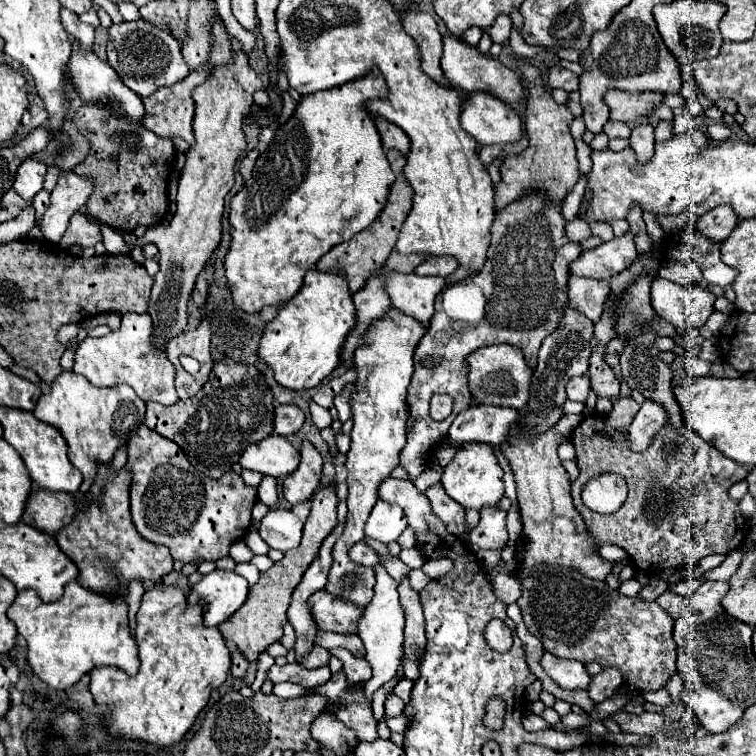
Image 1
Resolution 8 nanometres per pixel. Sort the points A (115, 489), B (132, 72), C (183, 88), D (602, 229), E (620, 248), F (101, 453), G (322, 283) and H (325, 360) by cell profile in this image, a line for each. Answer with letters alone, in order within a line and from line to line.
A
B
C
D
E
F
G H

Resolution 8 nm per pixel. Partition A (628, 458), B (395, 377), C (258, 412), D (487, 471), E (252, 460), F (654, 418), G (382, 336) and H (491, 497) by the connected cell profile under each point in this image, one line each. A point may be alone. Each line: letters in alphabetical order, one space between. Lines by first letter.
A
B G
C
D H
E
F

